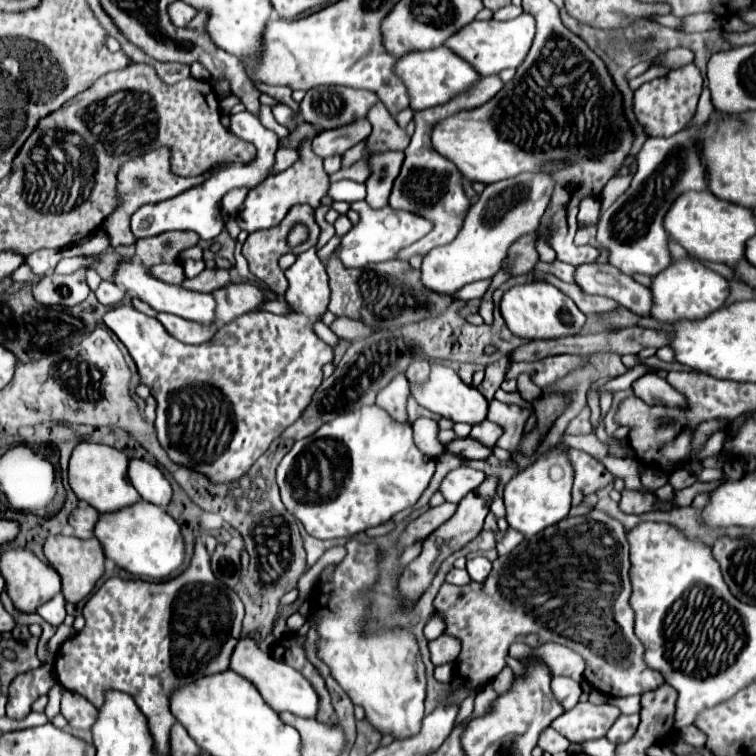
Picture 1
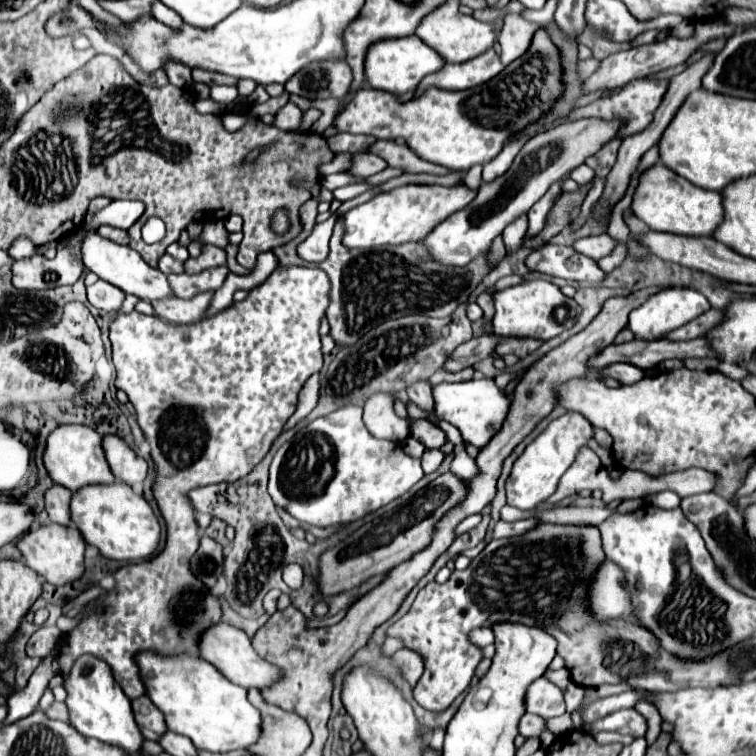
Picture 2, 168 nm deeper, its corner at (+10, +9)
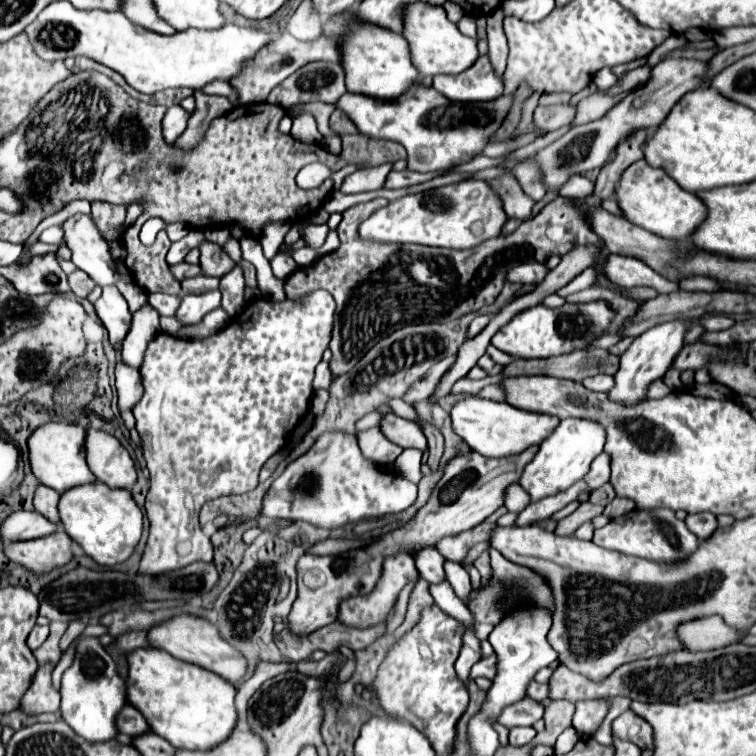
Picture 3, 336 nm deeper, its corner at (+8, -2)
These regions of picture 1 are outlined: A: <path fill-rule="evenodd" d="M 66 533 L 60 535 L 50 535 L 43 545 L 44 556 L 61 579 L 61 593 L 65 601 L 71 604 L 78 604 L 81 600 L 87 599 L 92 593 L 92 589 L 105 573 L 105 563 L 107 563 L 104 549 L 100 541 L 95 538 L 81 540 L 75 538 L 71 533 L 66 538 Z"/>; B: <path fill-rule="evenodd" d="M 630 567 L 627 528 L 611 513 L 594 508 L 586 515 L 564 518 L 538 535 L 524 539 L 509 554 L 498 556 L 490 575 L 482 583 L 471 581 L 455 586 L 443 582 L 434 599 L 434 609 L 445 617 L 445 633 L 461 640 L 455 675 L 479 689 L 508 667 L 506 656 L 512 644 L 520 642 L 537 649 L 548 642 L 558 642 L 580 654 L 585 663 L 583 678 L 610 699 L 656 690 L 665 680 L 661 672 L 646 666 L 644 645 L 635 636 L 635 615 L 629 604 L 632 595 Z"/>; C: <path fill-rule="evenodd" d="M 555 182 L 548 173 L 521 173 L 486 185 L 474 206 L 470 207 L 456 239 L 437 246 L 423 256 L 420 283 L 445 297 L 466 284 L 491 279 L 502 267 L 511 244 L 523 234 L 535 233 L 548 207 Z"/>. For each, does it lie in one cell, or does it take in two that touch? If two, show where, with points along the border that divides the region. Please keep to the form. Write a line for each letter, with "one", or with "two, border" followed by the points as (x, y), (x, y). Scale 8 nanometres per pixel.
A: one
B: one
C: one

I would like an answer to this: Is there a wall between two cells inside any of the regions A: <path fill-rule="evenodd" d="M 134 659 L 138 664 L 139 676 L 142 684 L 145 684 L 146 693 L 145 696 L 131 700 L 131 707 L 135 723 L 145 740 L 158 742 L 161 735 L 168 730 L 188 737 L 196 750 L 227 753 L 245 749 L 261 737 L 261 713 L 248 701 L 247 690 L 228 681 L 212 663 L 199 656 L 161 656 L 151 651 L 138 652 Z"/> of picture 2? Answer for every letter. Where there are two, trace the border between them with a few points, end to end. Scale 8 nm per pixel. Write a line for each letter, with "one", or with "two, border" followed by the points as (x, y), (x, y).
A: two, border (145, 696), (161, 712), (167, 729)

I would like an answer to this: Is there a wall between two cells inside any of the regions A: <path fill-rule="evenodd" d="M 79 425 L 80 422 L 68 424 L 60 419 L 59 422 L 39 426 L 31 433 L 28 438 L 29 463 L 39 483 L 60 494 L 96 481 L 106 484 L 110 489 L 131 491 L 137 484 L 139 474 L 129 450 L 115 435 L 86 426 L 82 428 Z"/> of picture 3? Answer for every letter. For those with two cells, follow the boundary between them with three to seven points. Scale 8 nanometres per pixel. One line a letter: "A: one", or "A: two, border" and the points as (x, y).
A: two, border (87, 428), (83, 452), (87, 465), (97, 480)

